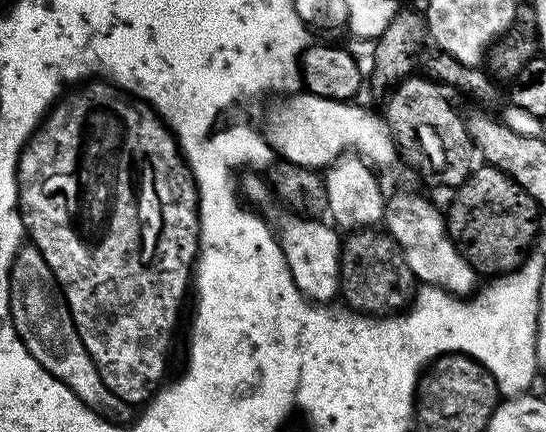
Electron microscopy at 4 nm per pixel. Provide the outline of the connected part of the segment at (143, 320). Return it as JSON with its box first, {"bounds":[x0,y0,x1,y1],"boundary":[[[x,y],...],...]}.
{"bounds":[16,83,198,406],"boundary":[[[105,83],[86,84],[79,92],[72,93],[63,104],[55,103],[49,109],[48,115],[26,141],[22,155],[16,161],[16,193],[23,229],[34,247],[44,254],[52,274],[58,279],[58,286],[76,322],[76,330],[92,362],[97,366],[104,386],[108,386],[112,394],[116,394],[127,404],[137,406],[141,400],[149,401],[159,391],[158,383],[166,372],[166,355],[170,352],[170,339],[174,336],[174,323],[178,320],[182,299],[185,296],[187,299],[188,289],[192,284],[192,269],[198,255],[198,188],[182,153],[178,151],[174,133],[166,127],[161,116],[149,104],[131,98],[113,83]]]}

